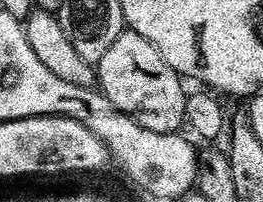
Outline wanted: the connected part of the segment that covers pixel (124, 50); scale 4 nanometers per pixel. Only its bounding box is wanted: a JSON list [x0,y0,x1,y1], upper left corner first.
[96,28,187,134]

